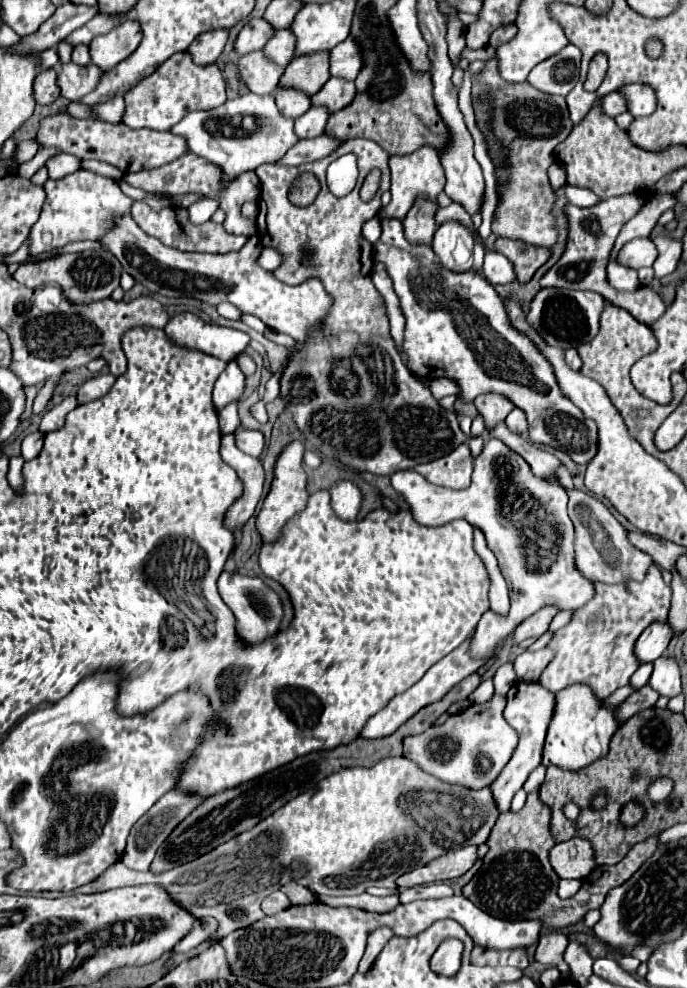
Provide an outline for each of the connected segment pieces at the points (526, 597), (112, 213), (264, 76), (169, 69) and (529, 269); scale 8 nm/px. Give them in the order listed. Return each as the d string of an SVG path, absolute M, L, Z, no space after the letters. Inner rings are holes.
M489 439L489 443L485 443L483 451L479 453L479 457L475 459L475 471L473 471L473 483L469 489L465 491L447 491L441 489L437 485L427 483L417 471L397 471L391 477L391 483L395 487L397 493L401 493L405 497L405 501L411 505L413 517L427 527L433 525L443 525L449 523L453 519L465 519L467 523L471 523L473 527L481 527L485 539L487 539L487 547L495 553L497 561L499 561L499 569L509 585L509 597L511 597L511 609L507 617L495 615L493 611L487 611L473 635L473 643L471 643L471 653L473 657L489 657L493 653L493 647L507 635L511 635L515 631L515 627L525 621L529 615L537 613L543 605L557 605L559 609L579 609L581 605L585 605L587 601L593 599L593 581L583 577L577 569L575 569L575 561L573 561L573 521L567 515L567 493L563 487L555 485L555 483L547 483L539 477L535 477L531 473L531 467L527 465L527 461L513 453L503 441L499 439ZM511 489L521 489L525 493L519 491L517 497L513 497Z
M79 169L67 175L65 179L55 181L55 185L45 185L45 193L47 199L43 203L39 221L29 233L31 255L39 255L73 241L99 239L115 225L115 217L129 213L133 205L133 199L123 195L117 181L103 175L95 175L85 169Z
M263 51L243 55L239 61L239 71L249 91L253 93L275 93L283 75L283 69L269 61L269 57L263 55Z
M175 53L159 65L149 77L139 81L129 93L125 93L125 125L131 129L155 129L169 131L185 113L189 111L209 111L227 100L227 84L219 67L205 65L199 67L191 61L189 53Z
M505 237L497 238L495 241L495 249L499 253L503 253L517 271L517 279L521 283L531 281L531 277L535 275L535 271L549 261L551 257L551 249L547 247L535 247L523 241L513 241L513 239L505 239Z

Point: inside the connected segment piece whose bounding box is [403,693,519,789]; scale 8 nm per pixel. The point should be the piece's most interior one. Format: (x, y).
(470, 749)

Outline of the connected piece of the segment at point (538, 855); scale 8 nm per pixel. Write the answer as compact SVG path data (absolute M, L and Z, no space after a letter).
M537 791L527 795L521 811L501 813L487 841L489 853L485 855L477 875L463 887L463 895L485 913L499 919L541 919L545 927L575 925L589 909L599 909L605 901L605 895L613 887L625 883L643 865L643 861L655 853L659 845L659 837L647 837L645 841L633 845L633 849L629 849L625 859L617 865L595 867L573 899L561 899L557 895L559 877L549 863L549 849L555 845L549 823L551 809L539 801Z

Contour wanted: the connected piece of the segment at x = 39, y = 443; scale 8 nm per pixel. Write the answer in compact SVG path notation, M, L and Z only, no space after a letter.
M34 432L24 438L21 443L21 456L25 461L29 461L40 453L43 447L44 435L40 432Z

